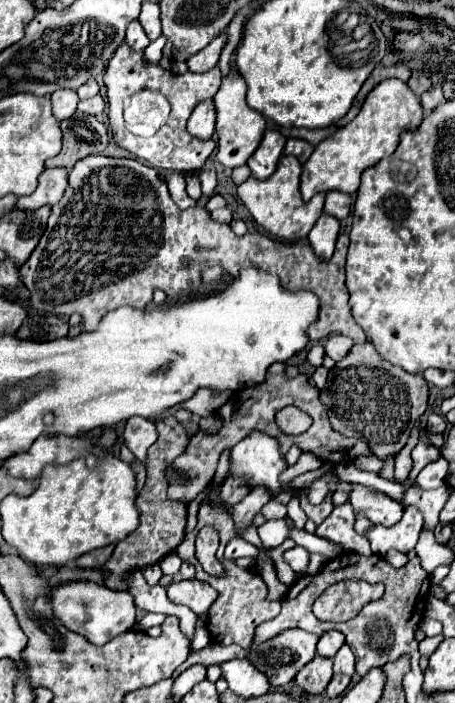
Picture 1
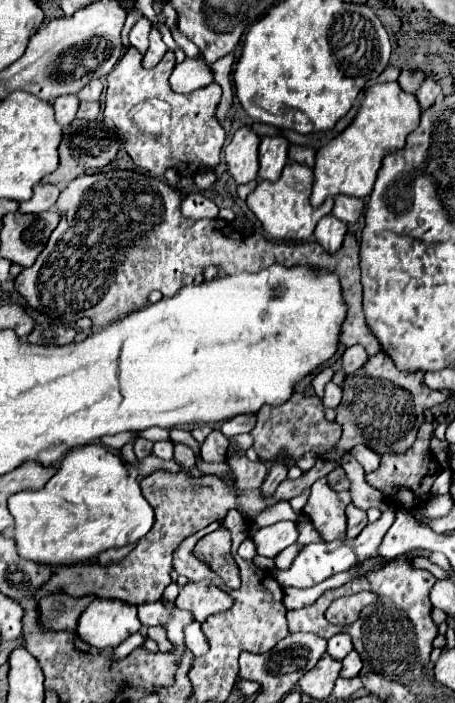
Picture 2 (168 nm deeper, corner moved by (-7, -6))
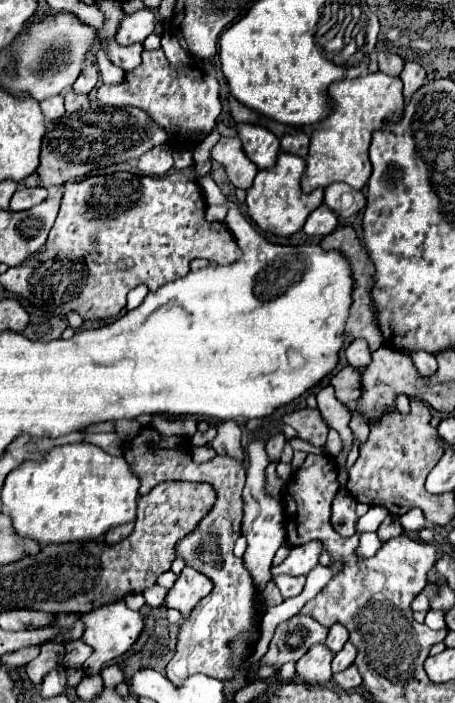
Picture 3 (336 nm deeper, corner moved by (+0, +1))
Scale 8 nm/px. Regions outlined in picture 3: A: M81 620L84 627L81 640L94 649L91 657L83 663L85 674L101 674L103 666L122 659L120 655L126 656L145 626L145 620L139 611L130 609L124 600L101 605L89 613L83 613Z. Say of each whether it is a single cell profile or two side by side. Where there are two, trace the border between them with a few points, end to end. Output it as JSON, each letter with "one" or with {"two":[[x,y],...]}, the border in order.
{"A":"one"}

